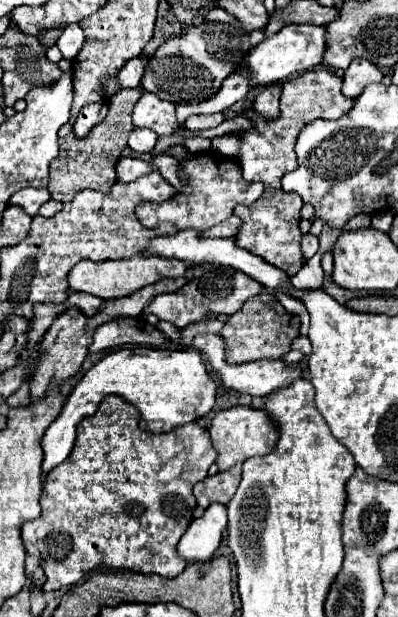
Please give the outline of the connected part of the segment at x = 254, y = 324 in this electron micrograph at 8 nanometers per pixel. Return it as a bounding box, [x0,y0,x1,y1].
[220,293,300,363]

